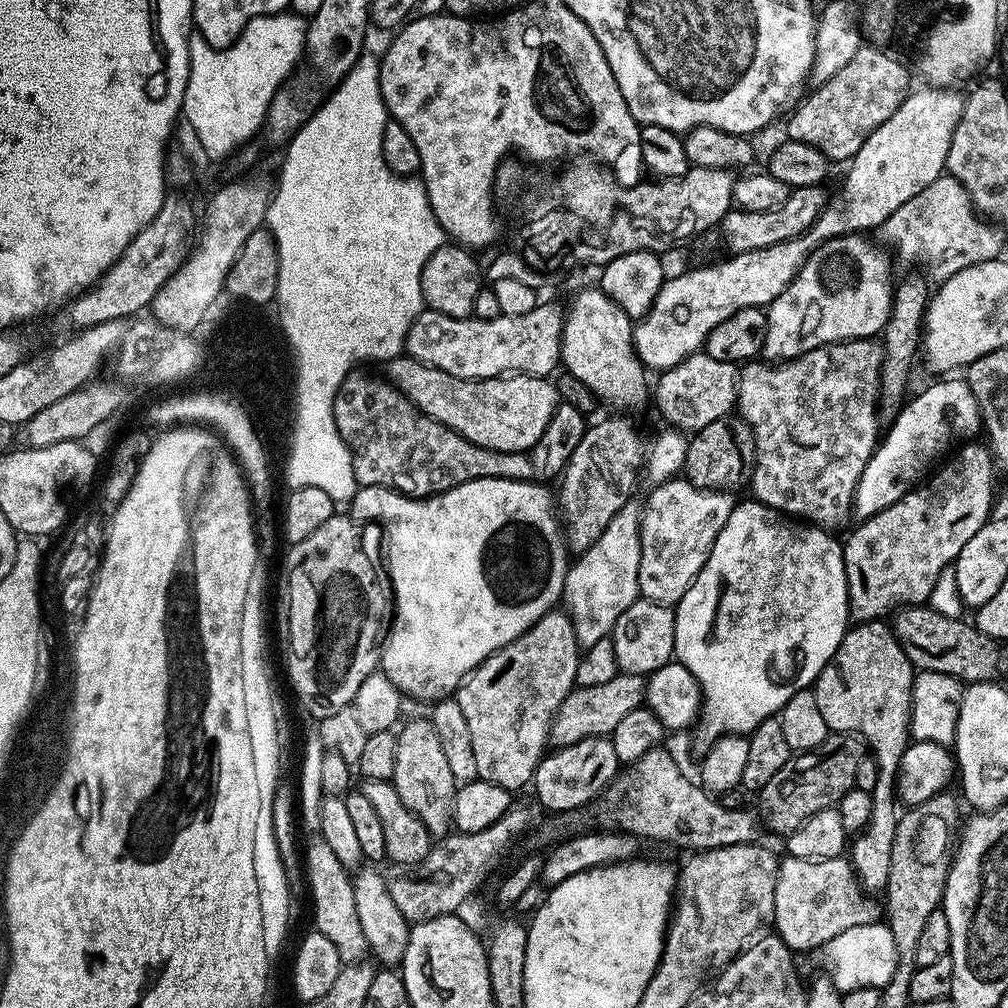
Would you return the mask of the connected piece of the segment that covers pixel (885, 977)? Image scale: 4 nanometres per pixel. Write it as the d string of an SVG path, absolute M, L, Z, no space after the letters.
M884 922L850 926L850 930L842 930L842 934L830 938L819 949L818 956L824 963L823 971L841 994L859 988L883 990L890 978L894 978L898 962L898 950L894 950L894 934L890 934L888 925Z

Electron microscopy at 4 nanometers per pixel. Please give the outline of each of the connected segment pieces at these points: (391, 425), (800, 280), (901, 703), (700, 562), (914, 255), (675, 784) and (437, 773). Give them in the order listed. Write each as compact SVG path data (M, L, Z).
M364 370L353 371L341 382L332 409L338 434L342 434L352 455L357 485L366 488L390 488L405 496L427 498L482 478L532 480L536 468L544 468L543 479L552 482L563 473L565 466L570 462L570 454L574 454L578 442L582 442L582 434L586 427L585 413L574 410L574 406L560 402L557 403L540 443L534 445L529 452L495 452L489 448L478 452L474 442L462 438L445 424L439 424L434 418L418 411L393 384L388 383L387 379L380 377L379 380L376 376L367 376L360 371Z
M864 234L834 237L818 245L809 254L804 265L772 304L767 305L768 333L762 353L768 362L793 360L815 348L827 344L842 344L846 340L866 340L883 333L888 315L892 313L893 285L888 285L890 268L883 247L875 248Z
M883 619L865 620L849 627L844 633L838 650L826 662L826 666L818 674L814 691L818 698L818 710L822 718L826 718L826 726L832 732L850 732L864 741L871 759L878 766L878 782L872 791L872 809L868 826L863 832L855 833L850 844L850 863L856 872L856 883L865 893L883 893L888 887L890 874L890 854L894 851L894 830L898 830L900 816L896 812L898 799L896 795L896 776L899 774L899 763L910 743L912 731L912 683L917 673L910 658L906 658L904 648L893 634L891 627Z
M685 478L657 484L651 491L648 501L643 501L640 518L640 594L645 600L674 606L682 594L686 594L694 578L698 578L714 546L714 538L718 538L722 526L726 526L726 518L730 518L734 507L733 493L696 488Z
M941 174L921 193L903 202L885 219L882 227L883 243L893 244L902 259L924 264L923 271L929 277L932 275L936 282L958 274L958 270L964 270L966 266L997 259L1004 244L1004 236L999 230L999 227L981 219L964 187L947 174Z
M661 746L642 754L632 764L627 765L616 779L604 789L602 798L591 805L590 811L596 815L601 829L628 832L641 841L653 840L656 844L673 844L676 848L692 848L693 853L708 852L711 848L725 848L739 844L754 844L761 839L762 821L751 807L728 810L720 804L715 795L709 794L695 779L684 776L676 760Z
M431 719L406 720L399 725L396 732L398 763L394 766L391 782L398 790L398 798L406 802L408 809L423 822L428 833L433 838L443 838L454 828L452 815L458 782L446 763L442 746L438 742L438 733L434 731Z

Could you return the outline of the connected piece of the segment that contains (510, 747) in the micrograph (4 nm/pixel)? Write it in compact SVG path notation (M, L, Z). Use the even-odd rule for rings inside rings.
M553 610L538 618L538 622L534 622L534 626L526 630L526 634L514 638L514 642L490 654L490 658L482 661L460 683L454 698L458 706L462 706L462 715L465 716L470 729L474 758L478 761L479 779L509 790L524 788L527 784L529 787L533 783L536 767L544 759L550 744L552 723L558 706L562 706L562 702L576 687L581 651L567 611Z

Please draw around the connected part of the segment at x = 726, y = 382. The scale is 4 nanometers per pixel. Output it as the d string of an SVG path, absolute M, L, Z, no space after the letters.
M701 350L659 373L654 380L654 404L664 415L665 425L685 434L693 434L710 423L727 417L736 408L737 365L718 362Z

